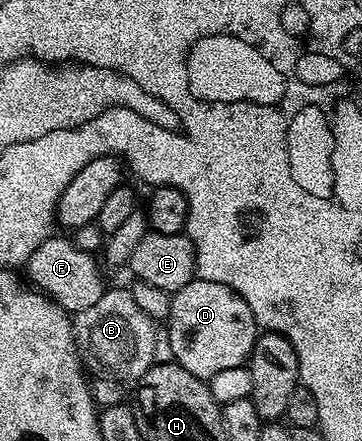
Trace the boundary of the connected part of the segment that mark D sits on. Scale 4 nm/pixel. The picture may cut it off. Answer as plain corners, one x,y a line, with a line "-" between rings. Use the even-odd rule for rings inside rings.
193,277
171,295
169,350
172,361
178,362
196,378
209,379
215,372
246,365
249,353
257,343
259,327
251,308
227,284

